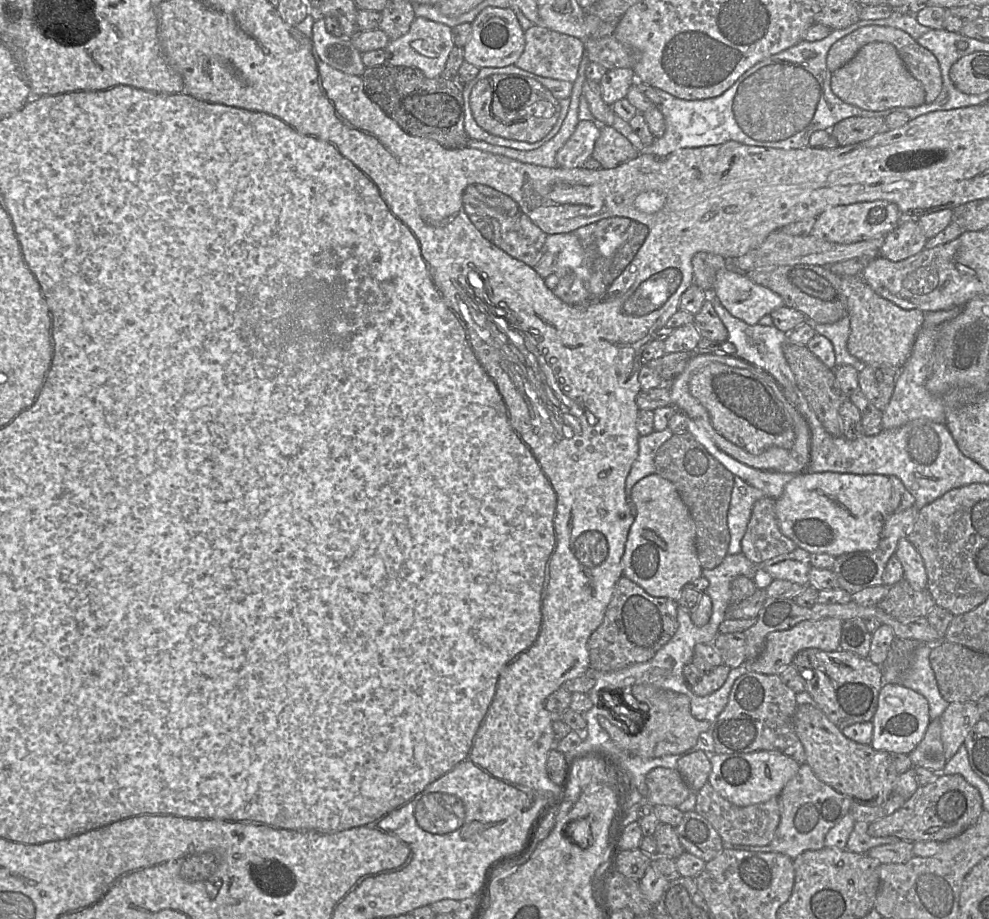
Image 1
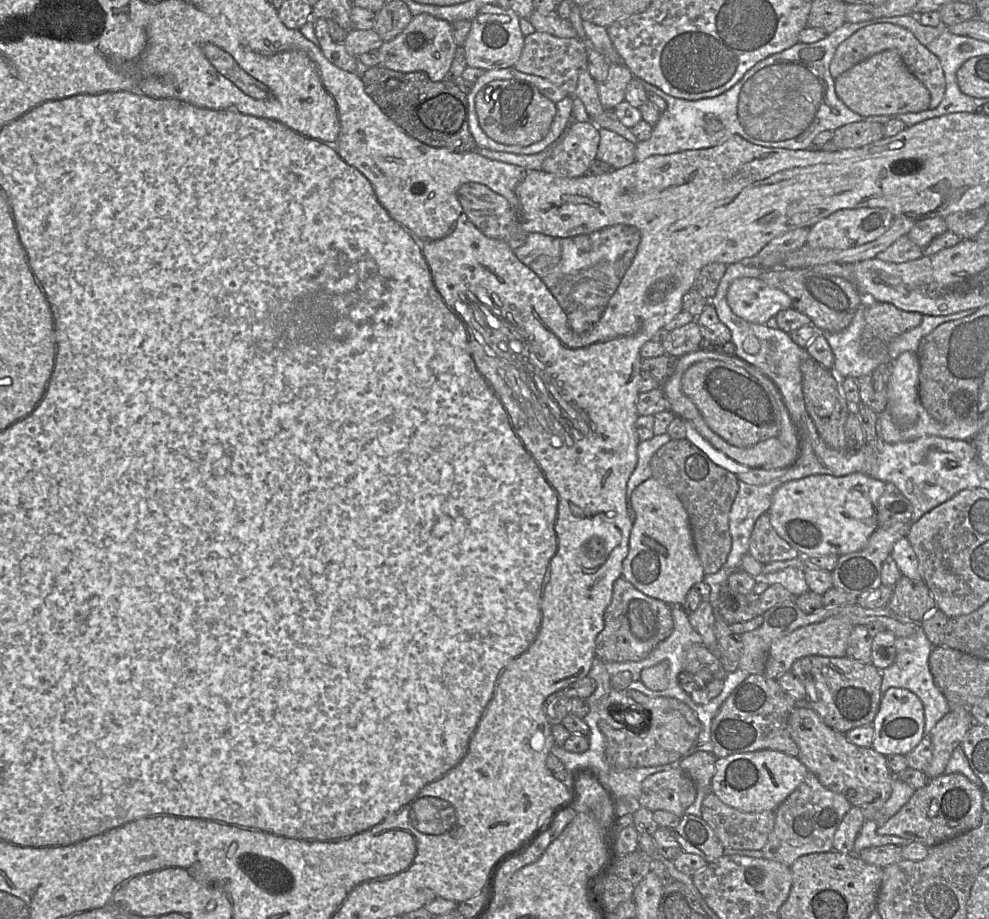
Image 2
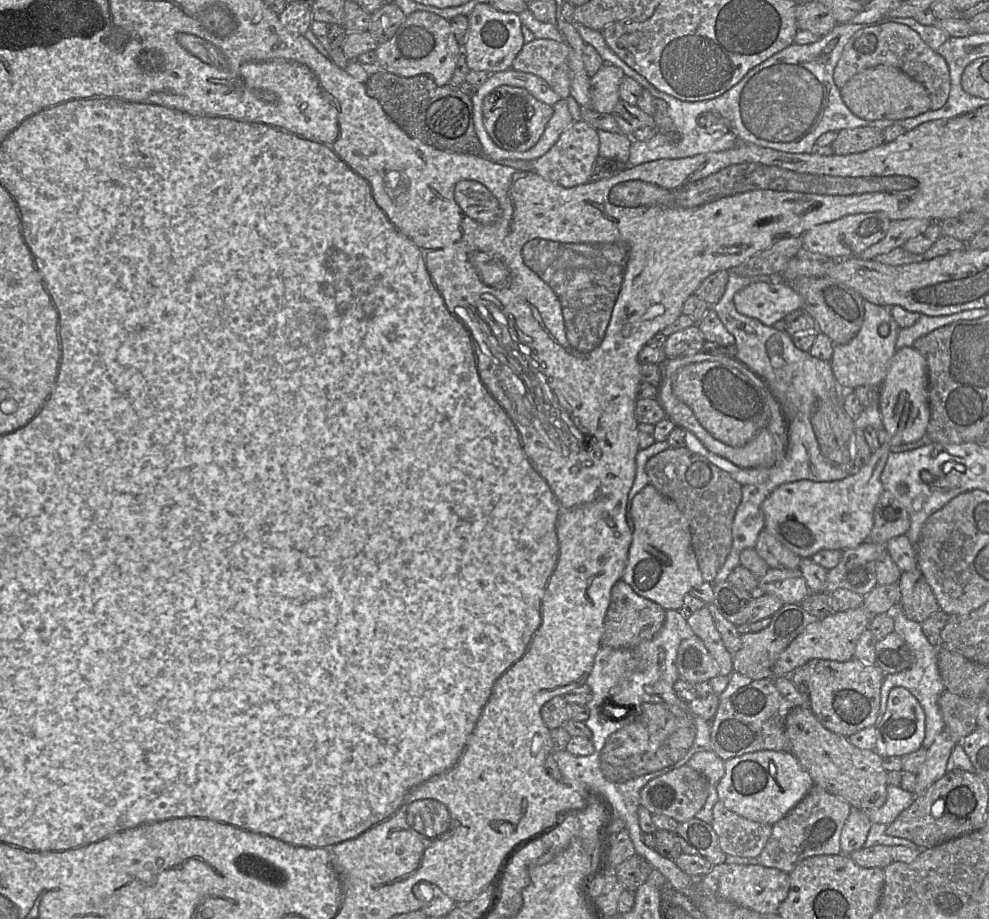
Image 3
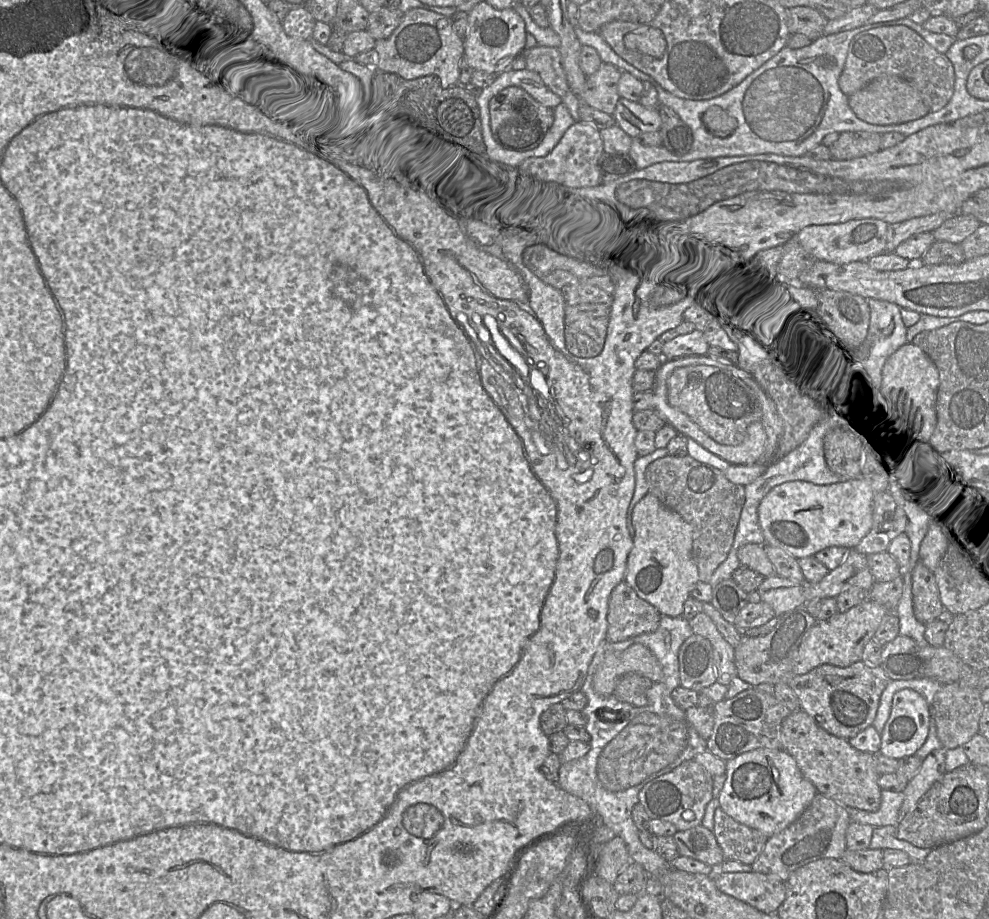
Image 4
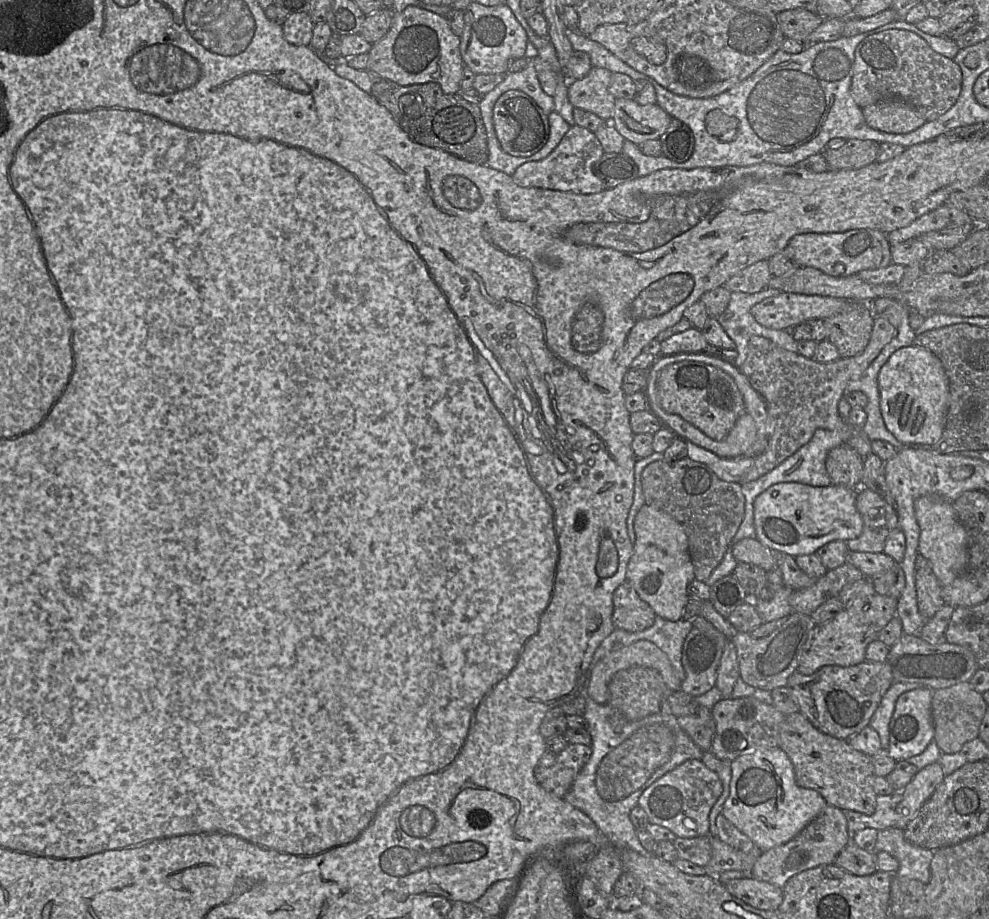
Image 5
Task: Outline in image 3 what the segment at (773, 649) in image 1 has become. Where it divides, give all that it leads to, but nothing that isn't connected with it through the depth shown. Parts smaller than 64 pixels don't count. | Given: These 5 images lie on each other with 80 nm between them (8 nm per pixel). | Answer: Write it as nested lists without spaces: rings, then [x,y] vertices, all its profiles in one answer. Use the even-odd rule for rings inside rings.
[[[864,606],[842,612],[831,613],[816,623],[812,623],[797,636],[781,653],[773,669],[773,678],[790,676],[794,669],[812,659],[824,659],[844,662],[854,658],[857,642],[868,629],[872,615]]]

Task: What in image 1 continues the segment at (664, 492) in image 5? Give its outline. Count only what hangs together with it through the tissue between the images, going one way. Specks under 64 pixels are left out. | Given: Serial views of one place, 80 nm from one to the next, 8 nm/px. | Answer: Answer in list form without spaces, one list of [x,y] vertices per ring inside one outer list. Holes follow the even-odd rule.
[[[685,431],[673,434],[655,455],[655,473],[674,484],[688,507],[696,527],[696,549],[703,569],[719,566],[728,554],[731,540],[728,528],[735,475],[713,457],[695,437]]]

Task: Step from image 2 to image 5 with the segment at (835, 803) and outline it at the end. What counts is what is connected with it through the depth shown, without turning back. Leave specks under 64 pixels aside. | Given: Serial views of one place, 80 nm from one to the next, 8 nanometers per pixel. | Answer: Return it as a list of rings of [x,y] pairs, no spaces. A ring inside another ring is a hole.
[[[827,805],[818,817],[790,841],[763,851],[756,859],[750,874],[756,879],[783,888],[790,877],[801,871],[822,864],[834,863],[835,858],[848,844],[849,833],[843,811]]]

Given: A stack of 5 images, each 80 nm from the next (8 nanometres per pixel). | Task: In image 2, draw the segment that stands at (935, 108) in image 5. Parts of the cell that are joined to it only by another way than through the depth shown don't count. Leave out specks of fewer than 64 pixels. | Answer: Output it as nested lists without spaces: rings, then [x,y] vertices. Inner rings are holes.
[[[877,23],[866,26],[843,41],[837,47],[831,60],[830,73],[833,79],[836,79],[858,63],[889,49],[895,49],[899,52],[907,69],[929,90],[931,95],[930,108],[938,107],[946,90],[944,71],[939,58],[922,45],[908,29],[892,23]]]

